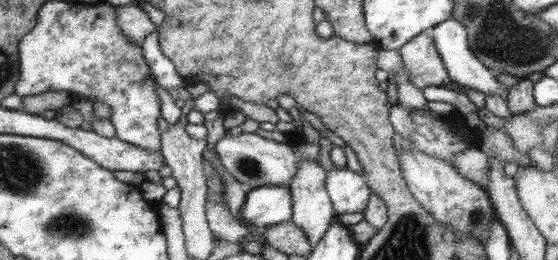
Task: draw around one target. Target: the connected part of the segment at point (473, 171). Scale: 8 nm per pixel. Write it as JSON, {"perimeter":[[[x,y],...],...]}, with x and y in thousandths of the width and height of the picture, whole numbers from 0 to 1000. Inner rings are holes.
{"perimeter":[[[851,558],[841,562],[817,585],[806,623],[828,677],[871,731],[875,623],[867,585]]]}

